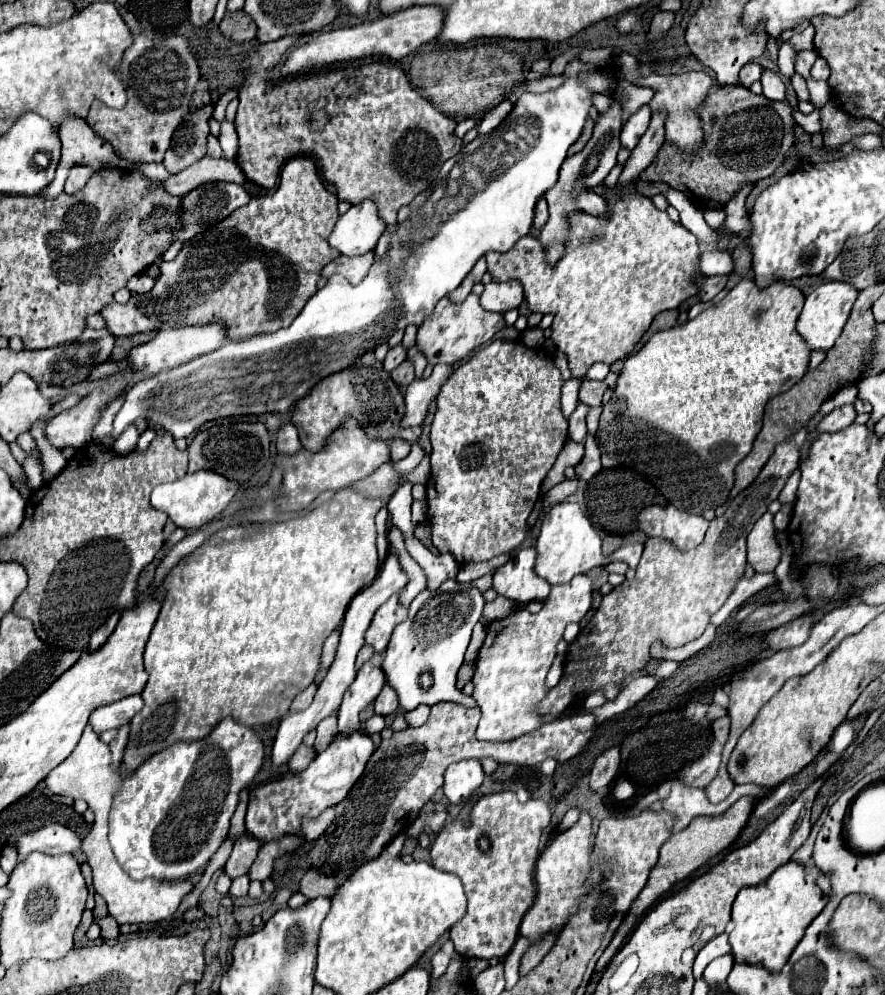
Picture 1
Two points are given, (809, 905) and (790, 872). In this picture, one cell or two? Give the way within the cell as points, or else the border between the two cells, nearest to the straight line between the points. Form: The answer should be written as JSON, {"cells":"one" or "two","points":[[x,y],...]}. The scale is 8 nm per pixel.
{"cells":"one","points":[[794,891]]}

